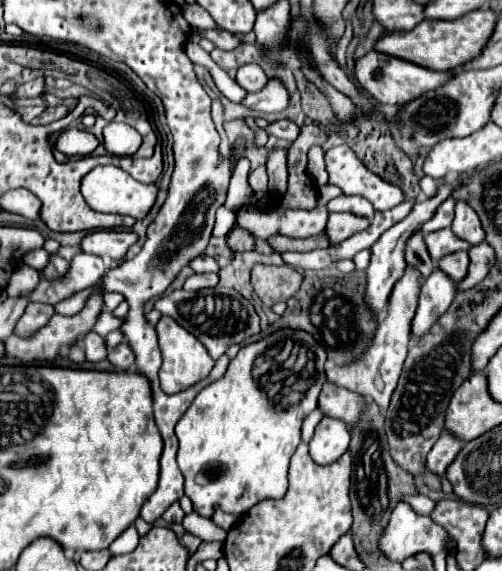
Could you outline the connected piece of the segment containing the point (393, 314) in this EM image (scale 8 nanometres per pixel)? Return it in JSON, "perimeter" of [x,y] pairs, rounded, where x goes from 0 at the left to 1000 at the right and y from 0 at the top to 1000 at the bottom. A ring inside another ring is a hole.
{"perimeter":[[[823,468],[807,471],[807,482],[787,496],[779,524],[775,524],[775,552],[755,566],[743,601],[735,615],[727,615],[727,629],[711,636],[711,643],[659,643],[651,650],[651,667],[659,667],[671,678],[687,678],[699,685],[715,685],[731,695],[739,695],[755,716],[759,727],[767,727],[779,692],[791,678],[791,664],[803,646],[803,632],[811,625],[811,608],[815,608],[815,573],[823,548],[831,541],[831,517],[835,517],[835,496],[839,496],[839,478]]]}

